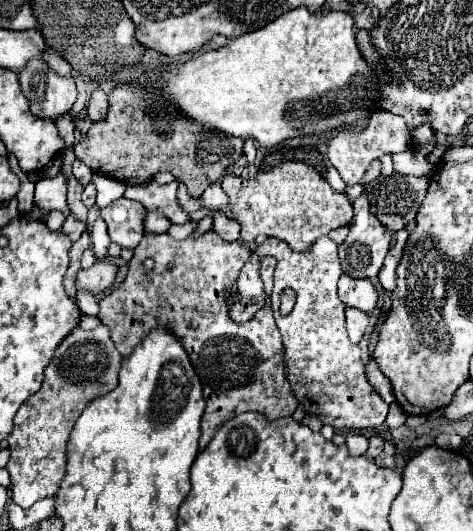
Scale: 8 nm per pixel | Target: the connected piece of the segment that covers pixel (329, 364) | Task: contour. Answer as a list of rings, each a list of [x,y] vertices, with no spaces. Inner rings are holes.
[[[326,235],[326,237],[320,237],[310,247],[310,253],[294,253],[282,239],[270,237],[254,249],[248,261],[258,261],[258,255],[274,255],[278,259],[276,273],[274,273],[274,315],[276,315],[276,323],[284,339],[284,371],[298,403],[304,407],[306,413],[318,415],[324,425],[332,425],[334,431],[380,427],[386,421],[388,405],[380,399],[378,393],[374,393],[372,385],[366,379],[366,369],[360,357],[360,347],[348,341],[348,333],[344,327],[344,305],[336,293],[336,283],[342,275],[340,259],[338,259],[338,245]],[[286,287],[296,291],[296,305],[292,313],[282,317],[278,305],[280,305],[280,291],[284,291]]]

